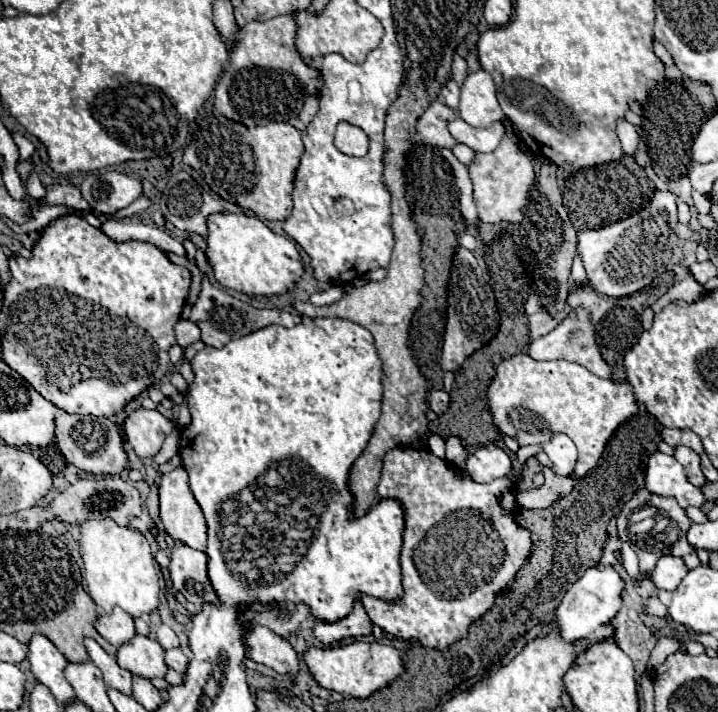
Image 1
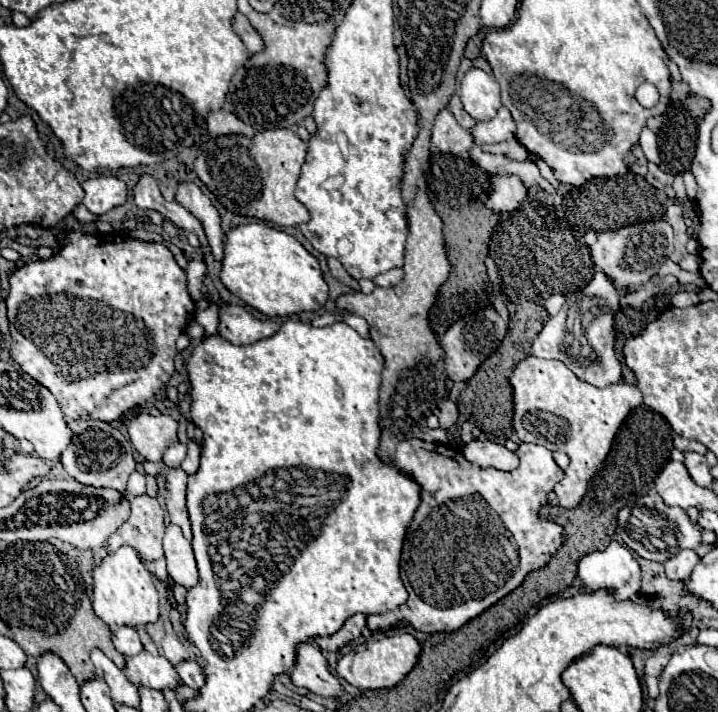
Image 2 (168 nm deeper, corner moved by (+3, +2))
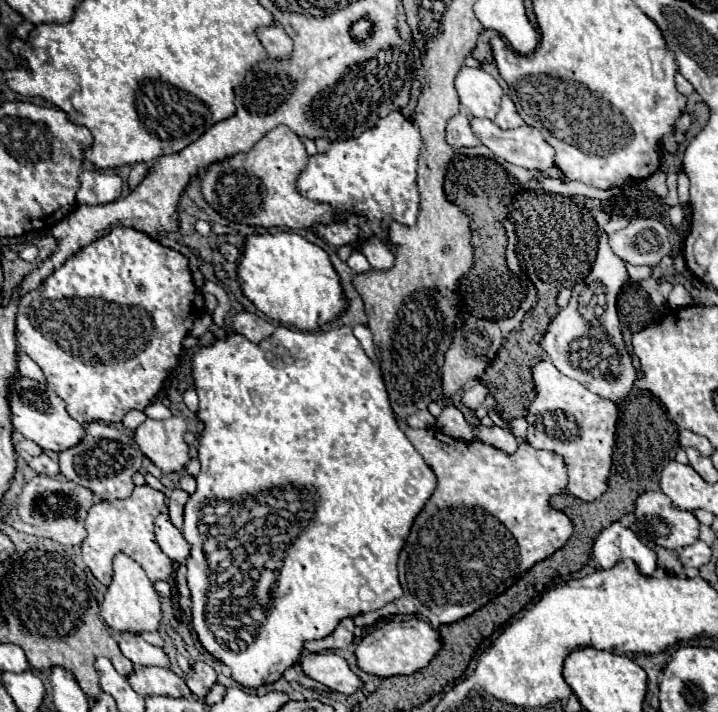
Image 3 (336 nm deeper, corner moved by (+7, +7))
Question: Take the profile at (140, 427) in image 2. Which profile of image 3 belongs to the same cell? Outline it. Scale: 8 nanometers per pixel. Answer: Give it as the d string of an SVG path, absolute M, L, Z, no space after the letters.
M182 418L146 420L136 430L140 450L162 470L180 472L190 462L190 448L184 442L186 422Z

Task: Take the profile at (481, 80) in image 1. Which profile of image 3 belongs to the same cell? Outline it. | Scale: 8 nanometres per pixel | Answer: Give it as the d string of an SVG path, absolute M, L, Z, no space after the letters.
M462 66L462 70L456 76L456 92L464 110L468 110L474 118L490 118L490 120L494 120L494 116L498 114L500 100L504 96L502 86L488 72L484 72L482 68L468 68L468 66Z

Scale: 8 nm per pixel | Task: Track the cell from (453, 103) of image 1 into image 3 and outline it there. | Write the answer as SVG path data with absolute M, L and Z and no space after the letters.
M472 118L472 128L484 146L510 164L532 172L546 172L554 166L554 148L544 140L538 128L520 126L516 130L502 130L492 120L478 118Z

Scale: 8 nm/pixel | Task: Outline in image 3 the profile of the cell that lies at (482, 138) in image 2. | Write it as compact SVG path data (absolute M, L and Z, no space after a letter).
M506 94L502 98L502 108L494 120L500 128L508 130L508 128L518 128L518 126L524 126L524 120L520 118L520 114L516 112L516 106L512 104L512 98Z

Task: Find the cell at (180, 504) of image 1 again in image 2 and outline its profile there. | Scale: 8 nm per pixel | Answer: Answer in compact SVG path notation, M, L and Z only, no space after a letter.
M182 467L170 469L166 475L166 511L172 523L176 523L186 539L192 539L192 527L190 527L190 517L186 509L186 479L188 475L184 473Z

